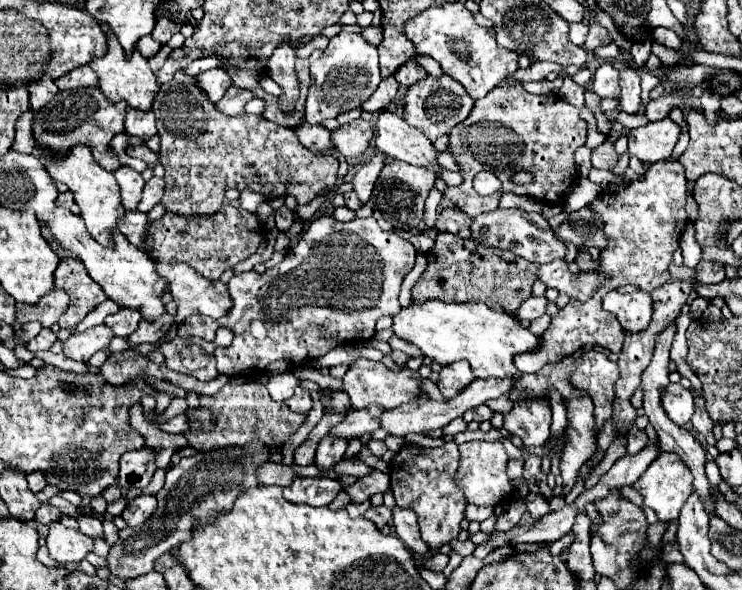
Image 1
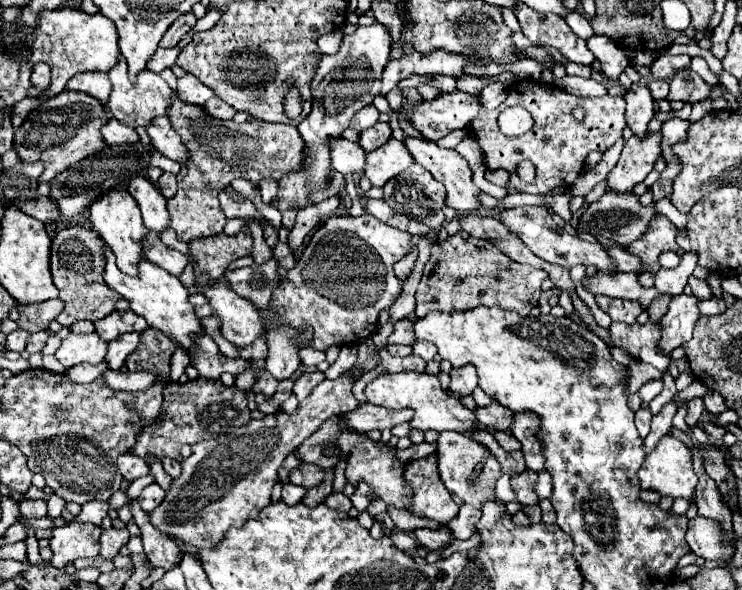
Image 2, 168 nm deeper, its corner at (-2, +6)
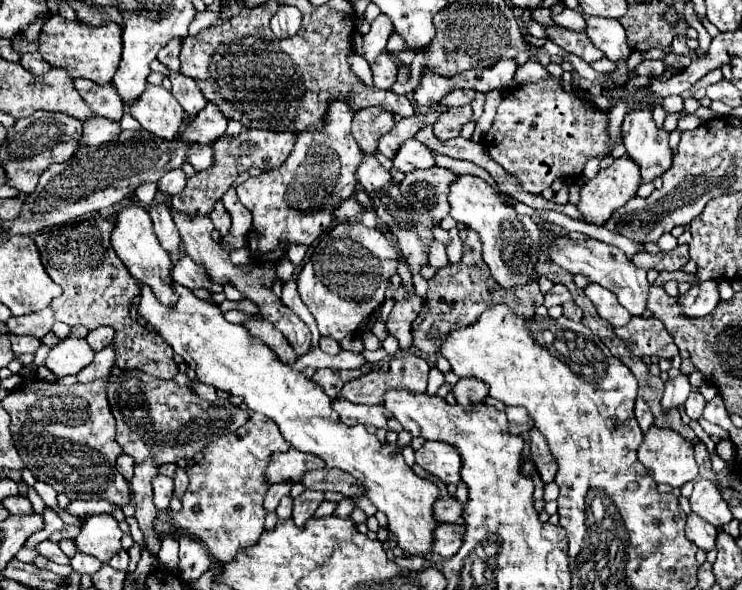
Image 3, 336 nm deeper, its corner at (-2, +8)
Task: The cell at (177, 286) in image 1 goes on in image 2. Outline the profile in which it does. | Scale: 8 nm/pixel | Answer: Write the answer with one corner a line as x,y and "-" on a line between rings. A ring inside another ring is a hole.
215,284
215,288
203,288
199,292
209,296
211,306
215,308
215,316
221,318
225,340
237,348
245,348
261,336
263,320
255,312
255,306
231,292
227,284

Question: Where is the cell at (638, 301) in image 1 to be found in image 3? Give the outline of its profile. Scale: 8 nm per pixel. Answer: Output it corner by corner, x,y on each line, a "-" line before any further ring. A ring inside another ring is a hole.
589,284
585,288
585,294
595,304
599,316
605,318
611,326
625,326
631,320
631,314
627,314
627,310
619,304
615,294
609,292
607,288
599,284

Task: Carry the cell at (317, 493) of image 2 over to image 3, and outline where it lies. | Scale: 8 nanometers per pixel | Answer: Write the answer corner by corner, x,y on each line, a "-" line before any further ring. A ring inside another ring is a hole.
305,490
303,494
299,494
293,500
293,520
297,526
303,526
319,508
319,504
323,502
323,492
311,492

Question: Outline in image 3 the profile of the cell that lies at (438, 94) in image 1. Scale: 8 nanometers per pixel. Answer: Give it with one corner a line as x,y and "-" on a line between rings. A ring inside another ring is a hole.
463,106
463,108
449,108
443,114
439,114
437,122
433,124
433,132
439,140
449,140
449,138
457,138
459,130
465,122
469,122
473,116
471,106

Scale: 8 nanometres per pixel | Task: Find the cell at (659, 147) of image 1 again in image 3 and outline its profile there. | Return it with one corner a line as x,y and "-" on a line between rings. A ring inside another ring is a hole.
621,156
609,168
599,170
597,178
581,188
579,212
585,222
603,226
611,218
613,210
623,206
639,188
639,166
631,158

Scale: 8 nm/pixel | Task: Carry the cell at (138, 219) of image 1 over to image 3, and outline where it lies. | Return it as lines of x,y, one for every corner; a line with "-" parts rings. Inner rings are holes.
185,256
185,258
181,258
179,262
173,264
171,276
173,276
175,284
187,286
189,290
195,290
195,288
205,288
205,290
211,290
211,292
221,292
223,290
223,286
213,284
209,280
207,272
203,270
203,266
197,266
189,256

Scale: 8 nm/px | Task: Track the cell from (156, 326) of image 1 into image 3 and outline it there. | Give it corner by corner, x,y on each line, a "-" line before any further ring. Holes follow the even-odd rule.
111,344
95,354
95,360
77,374
77,380
87,384
97,378
107,378
107,376
111,376
113,366
115,366
115,346

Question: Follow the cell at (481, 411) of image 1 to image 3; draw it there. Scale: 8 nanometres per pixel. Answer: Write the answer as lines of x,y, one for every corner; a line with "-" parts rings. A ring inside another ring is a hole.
507,406
505,412
507,412
509,426
511,426
511,434
519,436
519,434
525,434
529,428
533,428
533,422
529,420
527,412
521,406

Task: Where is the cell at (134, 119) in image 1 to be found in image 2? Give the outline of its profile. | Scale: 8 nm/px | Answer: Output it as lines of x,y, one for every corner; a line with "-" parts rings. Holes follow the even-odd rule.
161,116
159,120
155,120
155,124
151,128
147,128
153,146
165,154
171,160
177,160
179,164
185,164
189,160
189,150
187,146
181,142
179,134
173,130
171,122
167,116

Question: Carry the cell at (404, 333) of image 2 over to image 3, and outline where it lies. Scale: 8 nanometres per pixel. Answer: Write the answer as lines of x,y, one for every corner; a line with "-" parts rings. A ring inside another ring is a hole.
403,286
393,294
395,298
395,306
389,314
389,320
387,320
387,330
391,336
397,338
399,346
403,350
407,350
413,342
413,336
411,336
411,322
417,318
417,312
421,308
421,298
413,292
413,294
407,294
403,290

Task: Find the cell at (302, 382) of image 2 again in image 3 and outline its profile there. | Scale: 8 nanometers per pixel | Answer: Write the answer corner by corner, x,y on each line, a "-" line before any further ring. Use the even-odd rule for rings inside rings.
325,368
325,370
315,370
313,382
317,386
321,386
329,398
337,398
339,390
343,388
343,384
353,380
353,378
357,378
357,376
361,376
361,372
357,372
357,370
341,370
339,372
339,370

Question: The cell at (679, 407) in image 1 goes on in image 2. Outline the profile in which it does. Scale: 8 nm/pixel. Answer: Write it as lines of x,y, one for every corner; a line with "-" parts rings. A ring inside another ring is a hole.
693,398
693,400
689,402
687,424
689,424
689,426
695,426
695,424
697,424
697,420
699,420
699,416
701,416
701,412
705,412
705,406
703,406
703,398

